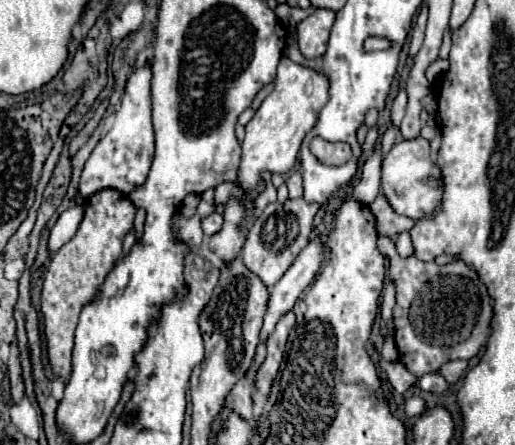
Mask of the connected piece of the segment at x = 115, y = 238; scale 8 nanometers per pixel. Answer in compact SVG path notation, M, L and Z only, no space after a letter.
M102 189L86 199L84 203L84 219L80 223L78 233L72 241L68 241L54 257L46 271L40 311L44 317L44 337L48 347L48 361L52 373L66 381L72 371L72 347L74 347L74 329L78 325L78 317L84 305L92 303L92 299L100 293L100 287L106 275L114 269L118 259L122 257L122 241L134 229L136 207L134 203L114 189Z

